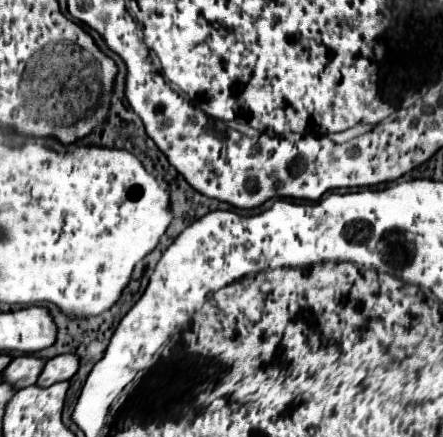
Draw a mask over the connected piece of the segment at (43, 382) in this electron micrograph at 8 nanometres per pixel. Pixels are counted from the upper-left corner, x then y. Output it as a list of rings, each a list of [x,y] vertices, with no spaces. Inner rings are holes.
[[[56,355],[52,359],[48,359],[38,375],[36,385],[38,387],[48,387],[56,381],[66,381],[70,379],[74,373],[78,371],[78,355]]]

